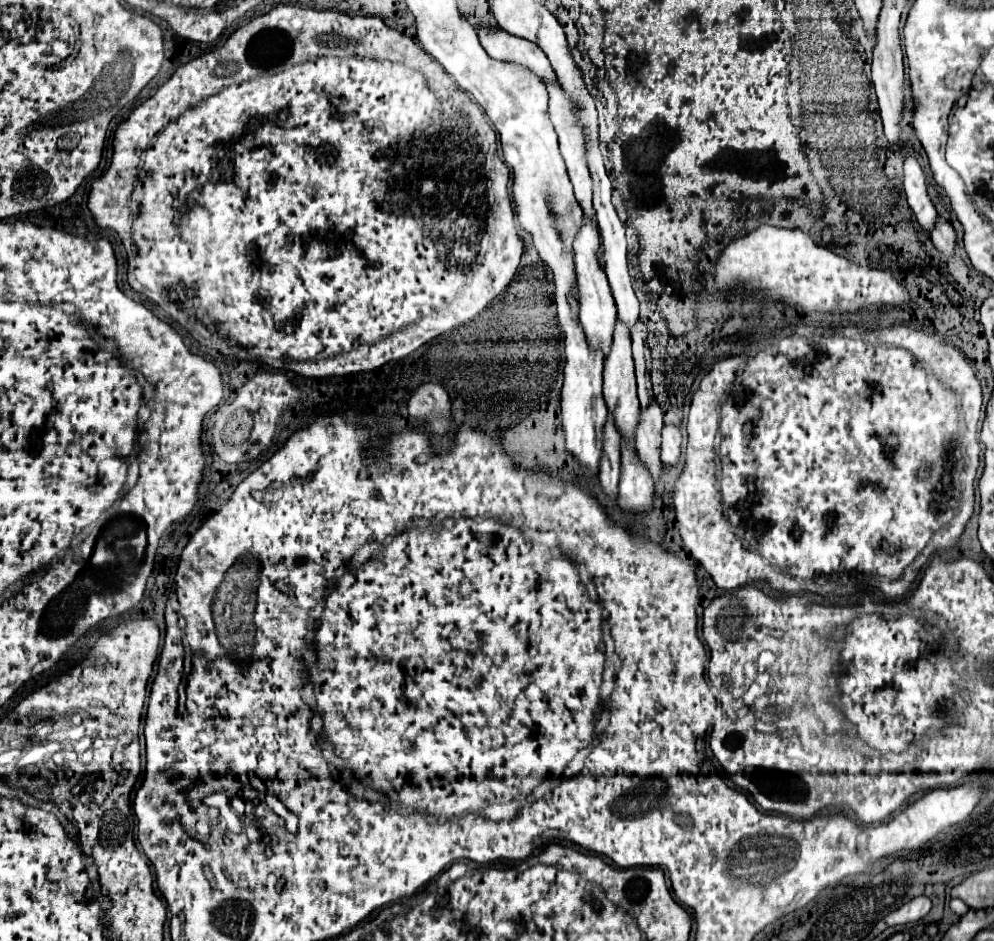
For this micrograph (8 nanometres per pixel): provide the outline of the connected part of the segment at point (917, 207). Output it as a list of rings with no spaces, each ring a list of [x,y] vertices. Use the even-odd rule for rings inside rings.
[[[906,157],[906,161],[904,161],[904,189],[906,189],[908,205],[912,207],[920,227],[930,235],[930,231],[936,225],[938,213],[936,213],[932,199],[926,193],[924,173],[914,157]]]

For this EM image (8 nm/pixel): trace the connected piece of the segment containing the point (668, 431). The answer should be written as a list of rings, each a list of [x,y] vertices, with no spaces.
[[[664,425],[662,429],[662,463],[664,465],[676,465],[680,461],[680,443],[682,443],[682,435],[678,427]]]

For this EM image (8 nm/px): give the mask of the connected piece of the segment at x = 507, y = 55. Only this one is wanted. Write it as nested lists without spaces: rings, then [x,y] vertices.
[[[486,27],[478,29],[478,37],[490,57],[496,57],[498,61],[510,61],[530,69],[534,75],[538,75],[542,83],[550,83],[556,79],[556,73],[546,53],[536,43],[514,37],[502,29],[498,29],[496,33],[488,33]]]

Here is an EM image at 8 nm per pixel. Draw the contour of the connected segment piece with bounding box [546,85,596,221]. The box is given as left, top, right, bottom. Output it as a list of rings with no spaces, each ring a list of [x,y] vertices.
[[[546,85],[550,93],[550,119],[560,139],[560,153],[566,161],[570,181],[574,185],[574,195],[584,209],[584,213],[596,221],[594,209],[592,209],[592,181],[584,159],[584,147],[582,147],[582,133],[580,127],[574,121],[574,107],[568,101],[564,89],[560,85]]]

